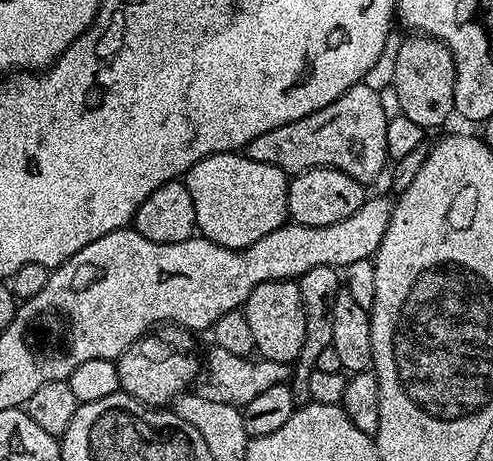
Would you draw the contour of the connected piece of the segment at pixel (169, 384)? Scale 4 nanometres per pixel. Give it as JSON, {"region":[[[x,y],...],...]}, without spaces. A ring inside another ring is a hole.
{"region":[[[157,326],[135,340],[116,361],[120,387],[138,402],[149,406],[168,406],[177,396],[193,387],[202,367],[201,357],[196,356],[197,337],[191,331],[175,326]]]}

